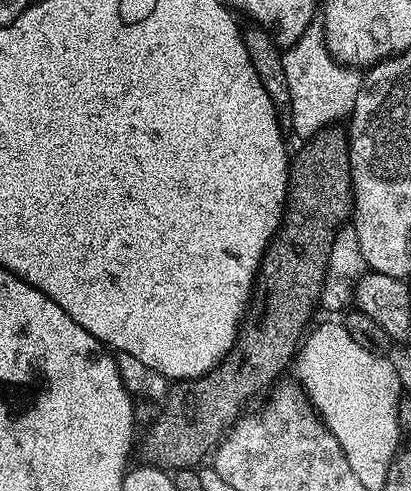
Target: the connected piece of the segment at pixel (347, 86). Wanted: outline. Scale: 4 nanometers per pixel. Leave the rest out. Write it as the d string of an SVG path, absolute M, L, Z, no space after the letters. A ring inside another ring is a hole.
M319 25L309 26L293 46L283 51L283 56L286 84L290 84L290 100L286 106L292 109L292 126L300 140L312 138L328 126L343 123L351 115L362 85L361 71L343 66L330 56L324 43L324 31Z

